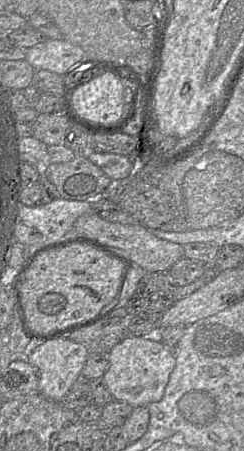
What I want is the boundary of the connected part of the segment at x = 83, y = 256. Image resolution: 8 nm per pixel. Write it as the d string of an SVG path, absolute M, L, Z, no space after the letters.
M73 243L40 254L18 286L29 331L49 335L94 318L115 296L122 274L118 259L86 244Z

